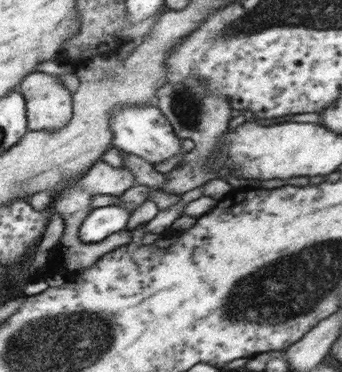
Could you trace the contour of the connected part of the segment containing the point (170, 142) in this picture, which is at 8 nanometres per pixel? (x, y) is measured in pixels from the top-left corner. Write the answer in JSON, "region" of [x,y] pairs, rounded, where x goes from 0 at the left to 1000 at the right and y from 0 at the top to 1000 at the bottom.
{"region":[[[450,280],[363,282],[333,298],[327,339],[339,363],[336,392],[368,411],[389,411],[436,433],[444,441],[480,435],[500,422],[532,414],[532,379],[512,363],[494,323],[471,304],[471,296]]]}

